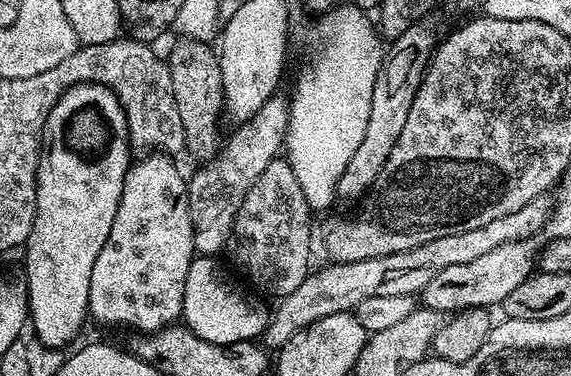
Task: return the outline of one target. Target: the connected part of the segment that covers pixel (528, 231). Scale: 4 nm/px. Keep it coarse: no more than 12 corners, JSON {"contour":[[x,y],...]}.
{"contour":[[549,195],[480,230],[400,254],[327,263],[277,301],[260,340],[297,332],[364,298],[417,297],[448,266],[545,229]]}

